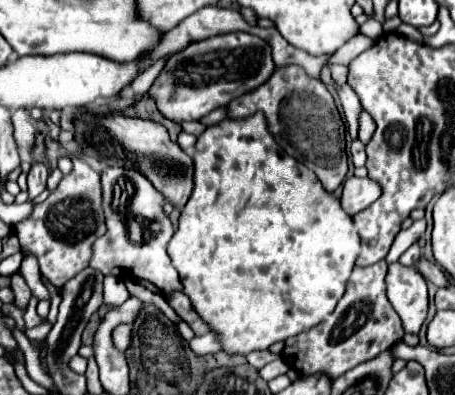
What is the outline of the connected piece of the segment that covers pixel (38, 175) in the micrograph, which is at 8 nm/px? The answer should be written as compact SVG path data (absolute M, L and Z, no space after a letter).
M35 162L29 170L29 200L33 200L35 196L39 196L43 190L45 190L45 182L47 182L47 176L49 176L49 170L45 164L41 162Z

